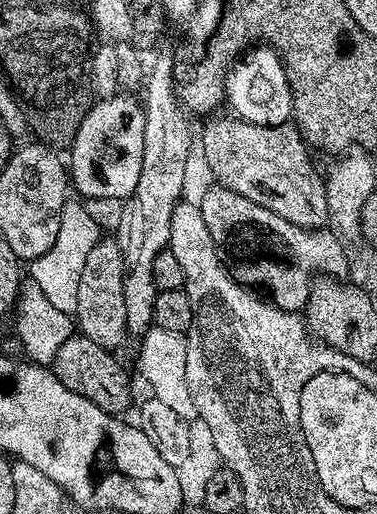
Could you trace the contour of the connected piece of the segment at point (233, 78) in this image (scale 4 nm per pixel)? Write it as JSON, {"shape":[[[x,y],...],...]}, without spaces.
{"shape":[[[257,45],[246,50],[234,63],[225,74],[225,97],[232,112],[251,124],[270,126],[288,122],[292,116],[293,92],[282,56],[272,46]]]}

